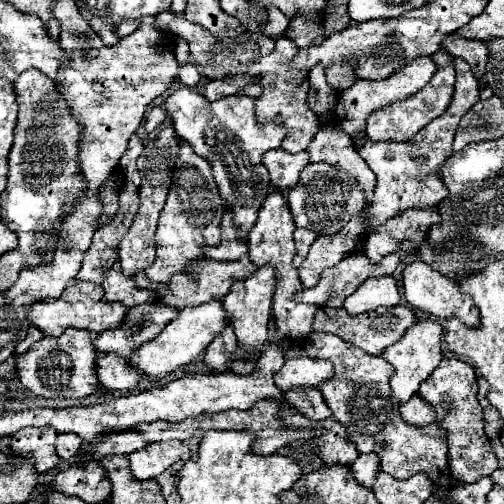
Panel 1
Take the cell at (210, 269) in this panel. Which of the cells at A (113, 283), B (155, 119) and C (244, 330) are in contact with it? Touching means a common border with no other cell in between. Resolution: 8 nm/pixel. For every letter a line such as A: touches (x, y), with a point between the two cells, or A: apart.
A: touches (145, 287)
B: apart
C: touches (237, 280)

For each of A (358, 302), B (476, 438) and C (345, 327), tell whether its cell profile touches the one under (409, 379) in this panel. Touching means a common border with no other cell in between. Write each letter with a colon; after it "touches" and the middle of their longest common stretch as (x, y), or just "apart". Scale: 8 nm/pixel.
A: apart
B: touches (429, 374)
C: touches (399, 338)

